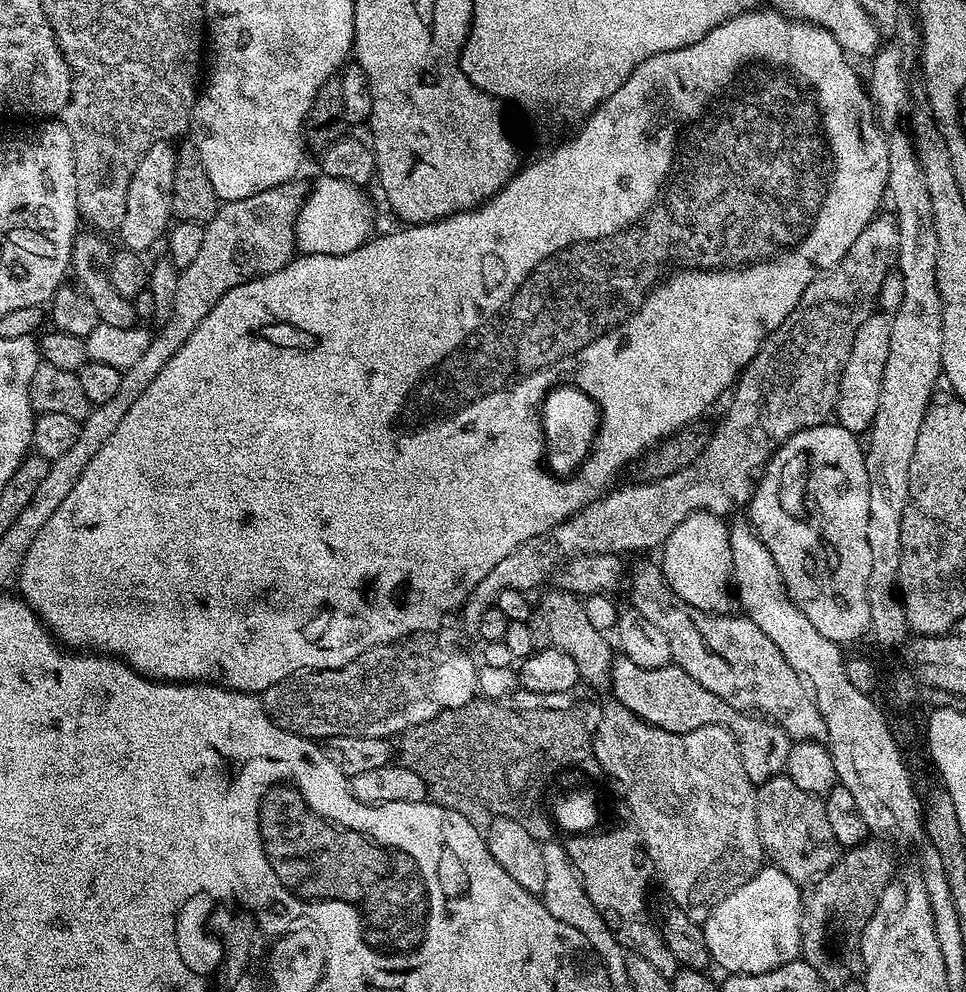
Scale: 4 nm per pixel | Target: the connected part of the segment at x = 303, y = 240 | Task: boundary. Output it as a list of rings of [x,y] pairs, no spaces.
[[[326,175],[308,189],[308,197],[296,219],[296,246],[304,254],[350,254],[373,235],[372,204],[359,184]]]

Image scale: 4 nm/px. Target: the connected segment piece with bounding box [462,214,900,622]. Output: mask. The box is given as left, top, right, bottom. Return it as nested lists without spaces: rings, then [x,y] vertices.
[[[884,215],[873,216],[862,234],[854,238],[848,253],[833,268],[813,278],[810,286],[806,286],[802,298],[798,298],[798,306],[794,306],[786,319],[761,342],[758,354],[754,354],[754,358],[744,367],[731,389],[732,401],[728,404],[724,421],[715,425],[706,450],[702,450],[702,454],[698,454],[698,458],[694,458],[694,462],[690,462],[686,470],[678,470],[678,474],[670,474],[670,478],[658,478],[654,482],[631,482],[625,488],[609,490],[599,500],[587,504],[575,516],[554,526],[549,532],[522,542],[522,546],[510,550],[510,554],[506,554],[506,558],[502,558],[502,562],[498,562],[494,570],[490,570],[490,574],[482,578],[482,582],[478,582],[475,590],[468,593],[462,609],[463,615],[468,615],[469,621],[476,621],[484,611],[495,605],[502,590],[531,593],[532,588],[539,584],[544,584],[547,580],[549,583],[556,569],[574,556],[614,556],[625,554],[624,552],[644,552],[647,548],[659,549],[674,530],[674,526],[678,526],[678,522],[685,520],[690,513],[709,512],[724,518],[739,500],[747,501],[750,496],[750,481],[753,479],[752,471],[767,464],[772,459],[773,452],[791,436],[825,423],[836,411],[838,386],[842,370],[846,366],[846,358],[850,358],[850,346],[854,346],[854,334],[858,334],[858,326],[862,326],[862,322],[866,322],[866,318],[877,311],[878,304],[874,298],[879,297],[884,280],[898,264],[900,231],[895,215]]]

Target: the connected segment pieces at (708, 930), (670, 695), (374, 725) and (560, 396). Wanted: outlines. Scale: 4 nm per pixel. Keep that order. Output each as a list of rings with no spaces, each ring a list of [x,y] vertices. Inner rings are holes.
[[[765,866],[758,874],[754,874],[754,878],[750,878],[750,882],[738,886],[738,890],[722,898],[722,902],[712,908],[708,919],[703,921],[702,927],[711,963],[725,968],[725,973],[749,976],[780,968],[786,962],[797,959],[802,952],[801,885],[791,880],[782,869]]]
[[[622,654],[612,661],[610,689],[615,703],[626,706],[640,720],[652,724],[655,728],[671,732],[689,732],[702,726],[722,726],[736,740],[742,758],[742,770],[750,778],[754,786],[759,786],[770,778],[781,775],[786,766],[786,758],[790,758],[793,741],[771,720],[756,714],[741,712],[739,708],[730,706],[718,694],[710,694],[702,682],[690,678],[686,670],[677,664],[667,664],[661,668],[643,668],[630,662]]]
[[[417,634],[394,644],[374,646],[341,668],[298,672],[262,693],[264,709],[274,723],[282,726],[282,730],[317,742],[326,742],[332,736],[392,738],[403,734],[447,708],[461,708],[478,696],[477,661],[472,661],[458,645],[434,637],[432,634]]]
[[[568,384],[559,385],[544,397],[544,405],[540,408],[540,421],[544,431],[544,463],[549,472],[563,478],[571,476],[582,461],[588,457],[588,451],[596,440],[596,432],[600,429],[600,407],[586,394]]]

